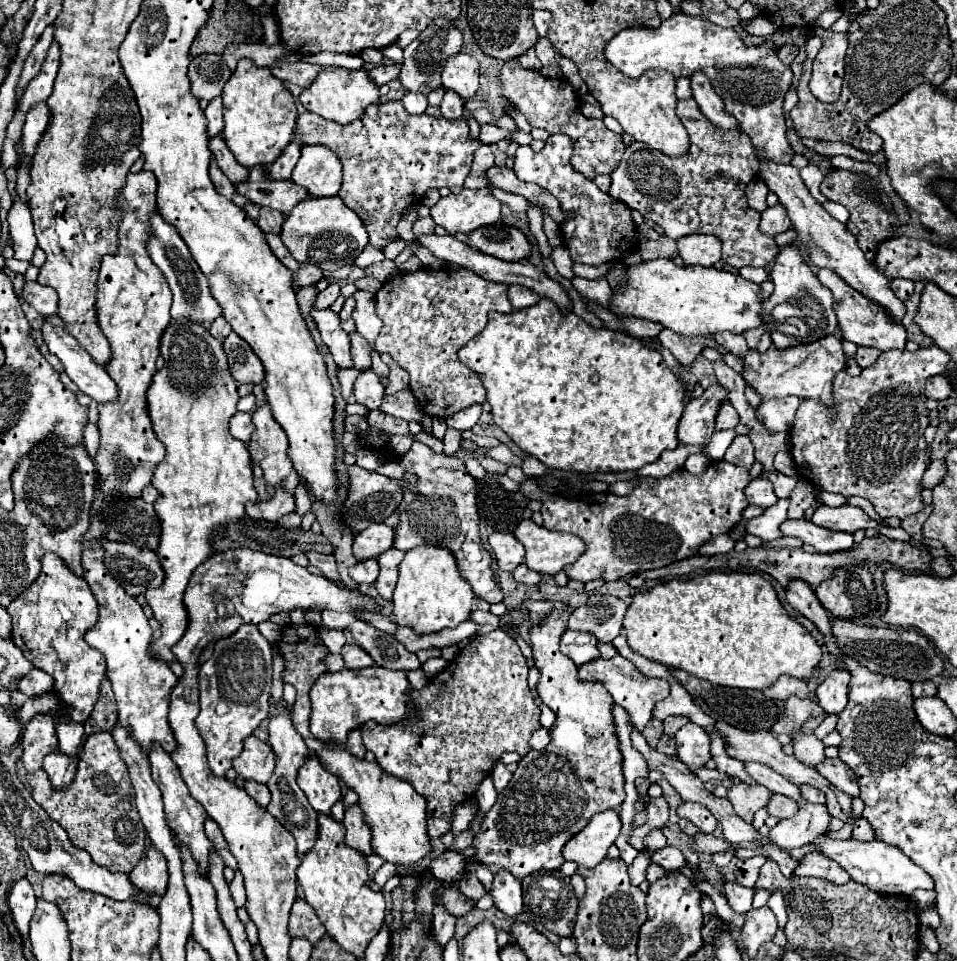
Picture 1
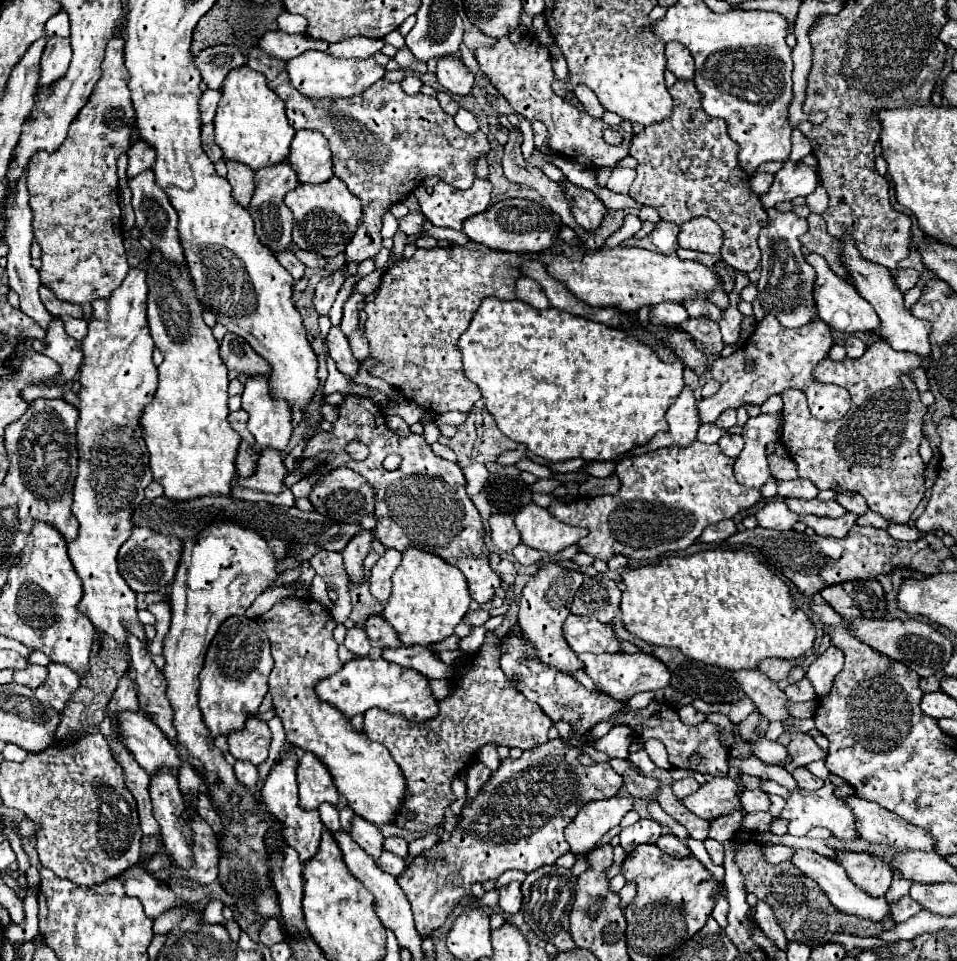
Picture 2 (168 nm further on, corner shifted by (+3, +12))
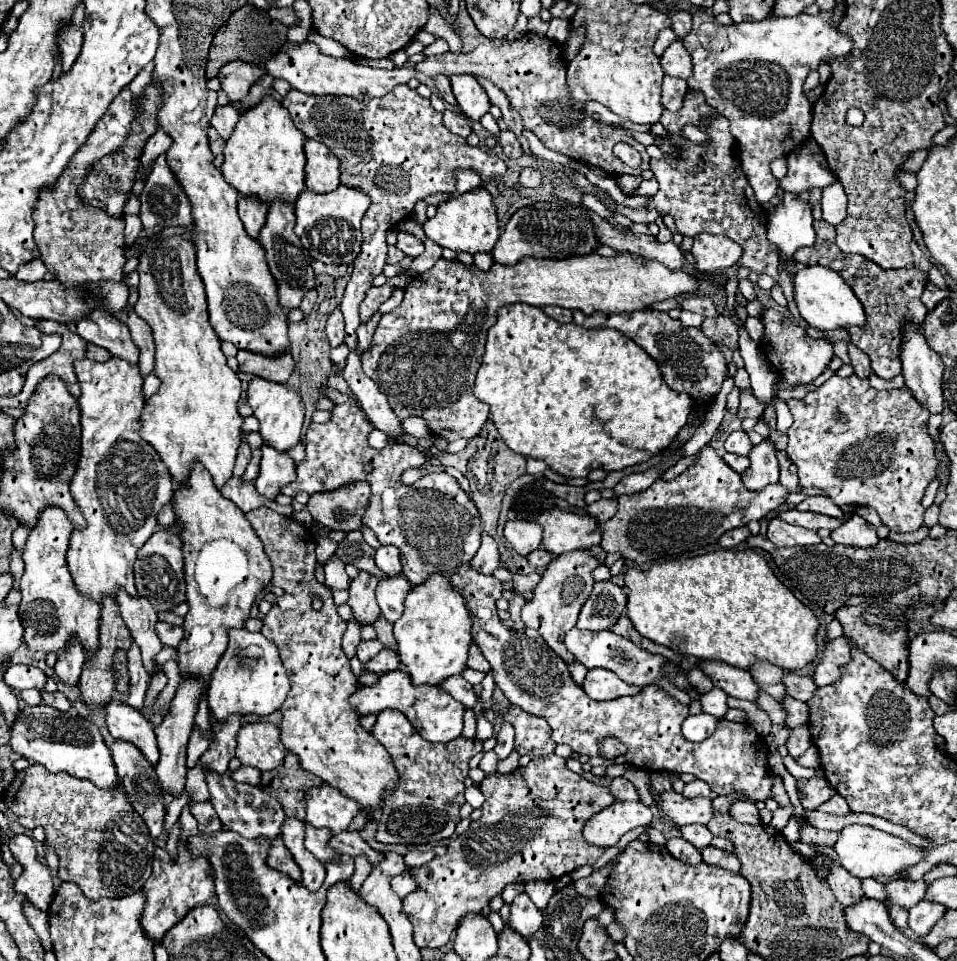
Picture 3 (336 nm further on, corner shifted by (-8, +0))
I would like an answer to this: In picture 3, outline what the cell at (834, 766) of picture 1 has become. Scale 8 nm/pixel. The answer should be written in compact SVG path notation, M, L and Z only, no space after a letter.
M808 726L792 728L786 746L788 746L788 754L792 758L800 758L812 746L812 738L810 738L810 732L808 732Z

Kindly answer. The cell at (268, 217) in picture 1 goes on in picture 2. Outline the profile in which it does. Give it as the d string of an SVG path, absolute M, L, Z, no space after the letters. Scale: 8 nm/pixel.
M287 160L275 164L275 166L267 166L267 168L259 168L255 172L255 194L253 200L249 204L249 212L255 220L255 234L259 236L259 240L269 246L273 252L275 250L285 250L291 246L291 230L293 230L293 214L291 210L285 206L283 198L289 190L293 190L299 180L295 170L291 168L291 164Z

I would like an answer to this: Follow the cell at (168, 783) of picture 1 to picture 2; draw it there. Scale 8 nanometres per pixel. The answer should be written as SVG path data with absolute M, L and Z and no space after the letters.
M123 712L119 716L119 730L129 752L149 776L165 768L179 778L179 752L143 712Z

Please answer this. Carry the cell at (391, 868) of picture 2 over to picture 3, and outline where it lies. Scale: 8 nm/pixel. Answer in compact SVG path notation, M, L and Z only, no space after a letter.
M408 870L402 872L402 874L398 874L398 876L394 876L394 880L392 880L390 884L392 884L392 890L394 890L400 898L406 898L406 896L416 888L416 884L414 884L414 880L412 880L412 876L410 876Z

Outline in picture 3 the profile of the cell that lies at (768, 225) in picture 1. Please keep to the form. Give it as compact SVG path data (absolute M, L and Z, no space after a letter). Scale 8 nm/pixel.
M812 138L810 142L806 142L806 146L802 146L802 150L794 150L794 154L790 154L788 158L788 174L780 180L780 188L802 194L804 190L822 190L824 186L828 186L834 180L834 174L820 168L818 160L814 158L816 154L822 154L822 150Z

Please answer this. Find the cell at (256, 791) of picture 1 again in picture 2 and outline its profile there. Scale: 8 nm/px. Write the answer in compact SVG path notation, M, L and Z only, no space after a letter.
M237 762L233 768L235 768L237 780L239 780L247 790L255 790L255 788L257 788L259 770L257 770L251 762Z

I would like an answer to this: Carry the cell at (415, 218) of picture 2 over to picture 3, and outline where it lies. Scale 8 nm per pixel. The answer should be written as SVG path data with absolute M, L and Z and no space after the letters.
M398 232L396 248L402 250L404 254L412 256L412 258L416 258L416 256L420 256L424 252L424 244L418 238L414 238L412 234L406 234L406 232Z

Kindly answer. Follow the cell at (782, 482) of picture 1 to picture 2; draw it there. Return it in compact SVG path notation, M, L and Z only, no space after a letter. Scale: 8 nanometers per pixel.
M777 480L777 496L781 498L817 498L817 494L817 486L809 480Z

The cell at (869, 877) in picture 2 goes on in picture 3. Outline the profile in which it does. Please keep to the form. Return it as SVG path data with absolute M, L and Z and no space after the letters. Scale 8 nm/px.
M892 880L886 884L888 890L888 906L898 904L902 908L912 908L926 896L926 882L924 880Z

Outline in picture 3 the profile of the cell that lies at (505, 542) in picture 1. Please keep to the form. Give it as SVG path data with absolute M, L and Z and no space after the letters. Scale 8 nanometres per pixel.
M508 520L504 536L520 556L528 556L532 550L540 548L542 526L528 520Z

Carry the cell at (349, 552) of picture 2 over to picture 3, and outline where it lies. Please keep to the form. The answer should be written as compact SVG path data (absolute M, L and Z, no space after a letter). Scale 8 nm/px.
M360 572L358 578L354 578L350 584L348 606L352 608L354 620L358 620L358 624L362 624L362 626L374 624L380 616L380 608L376 604L376 596L374 596L376 584L378 584L378 578L368 572Z

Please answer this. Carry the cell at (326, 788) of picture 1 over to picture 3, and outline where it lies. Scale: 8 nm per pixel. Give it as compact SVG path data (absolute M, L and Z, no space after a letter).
M328 784L312 788L306 798L306 820L316 828L328 828L330 834L346 830L352 818L360 812L360 806L354 800L344 798L340 790Z

